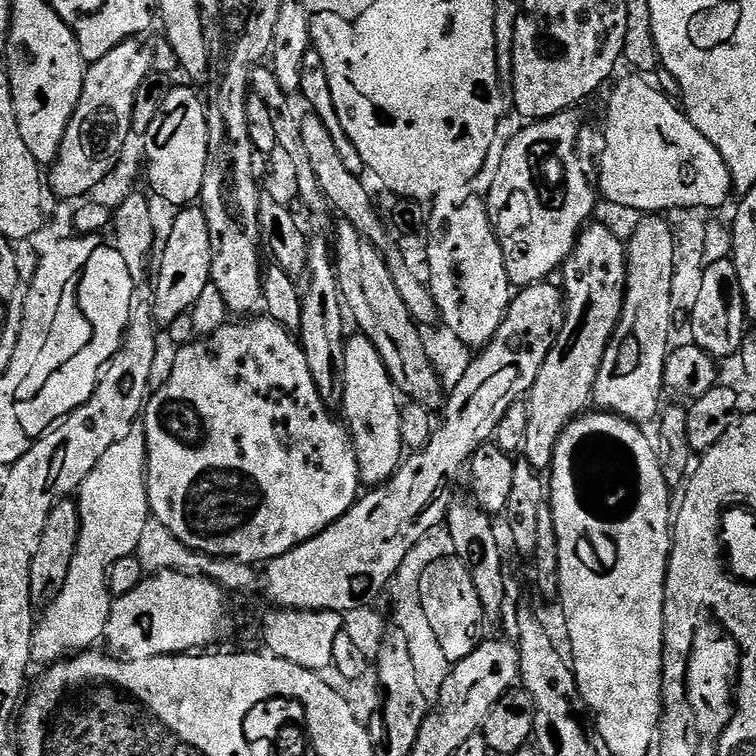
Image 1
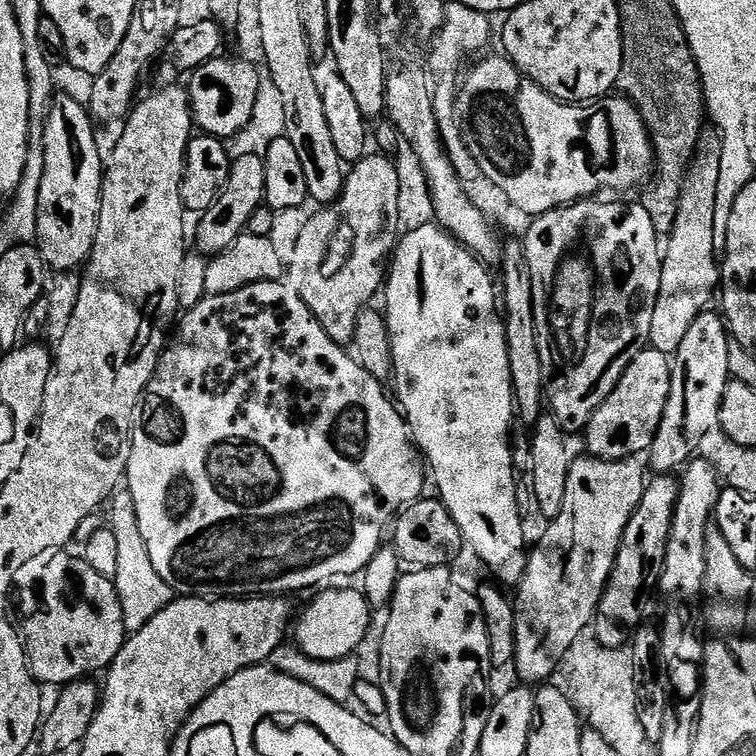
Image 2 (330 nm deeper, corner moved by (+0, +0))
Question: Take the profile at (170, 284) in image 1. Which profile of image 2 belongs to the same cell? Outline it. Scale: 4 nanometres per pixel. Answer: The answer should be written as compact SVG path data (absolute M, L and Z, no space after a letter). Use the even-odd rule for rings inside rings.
M263 155L237 156L231 161L228 183L224 185L219 198L199 217L200 225L196 228L196 244L205 257L211 258L226 250L245 231L244 228L256 212L265 203L266 170Z

